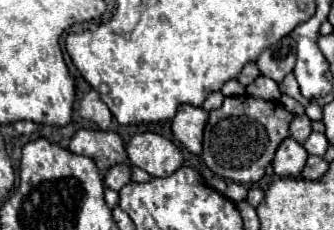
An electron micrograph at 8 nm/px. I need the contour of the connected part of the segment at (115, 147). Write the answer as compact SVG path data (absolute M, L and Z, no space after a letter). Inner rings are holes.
M80 129L68 149L72 153L84 155L94 159L100 173L106 173L110 167L122 163L126 159L126 149L118 133L114 131L94 131L94 129Z

